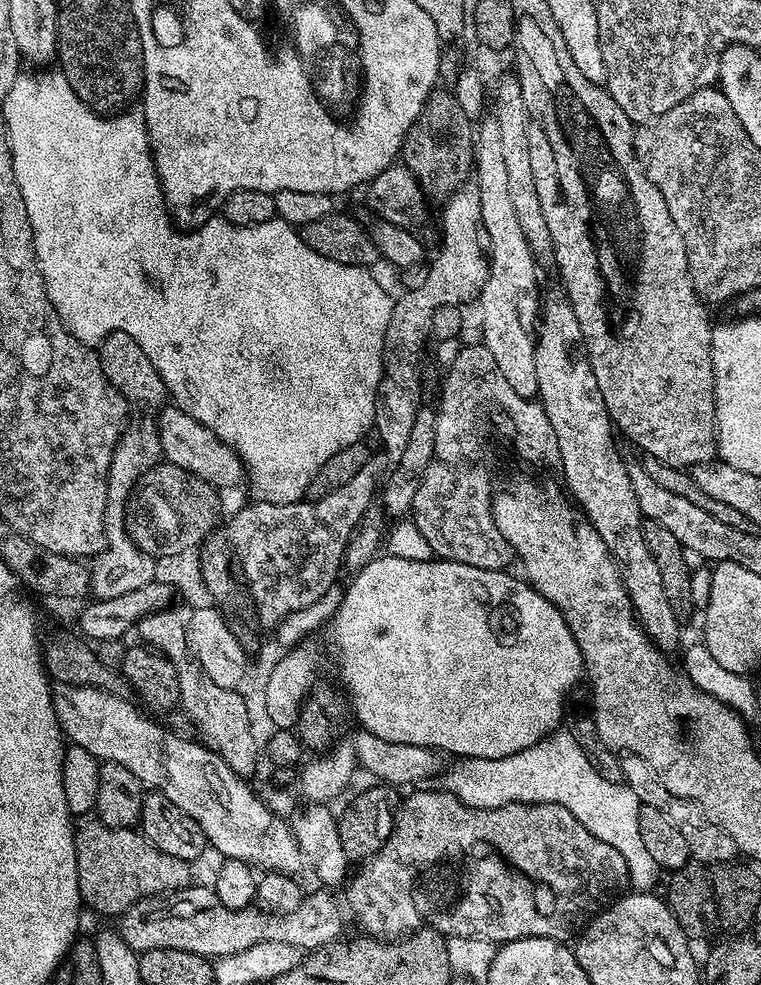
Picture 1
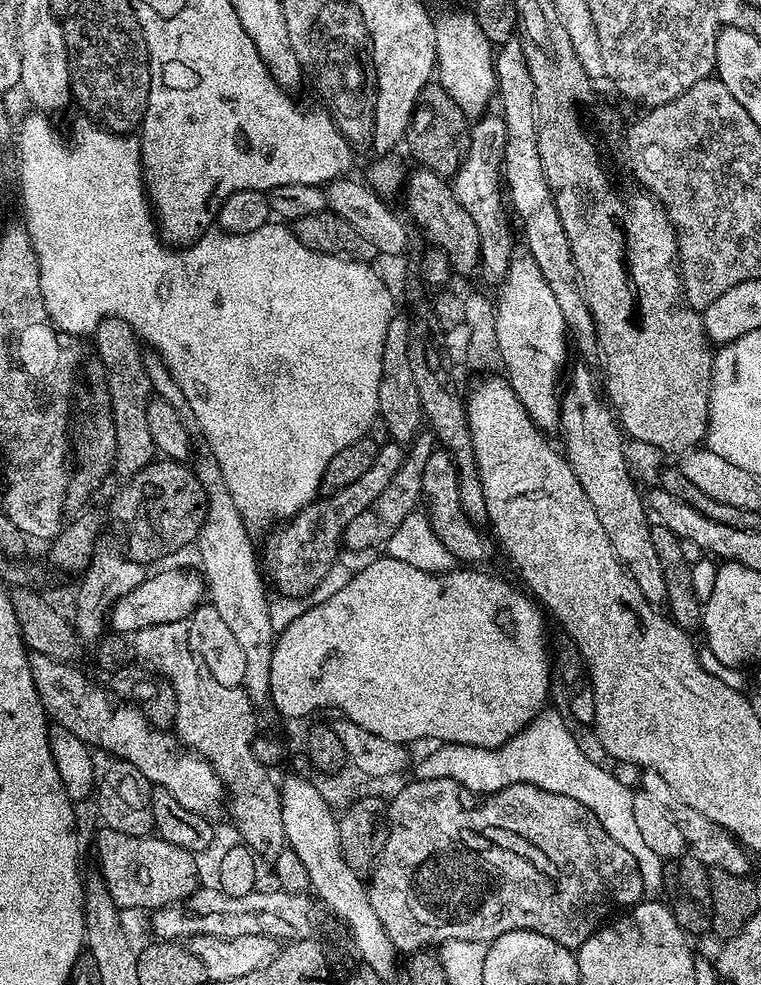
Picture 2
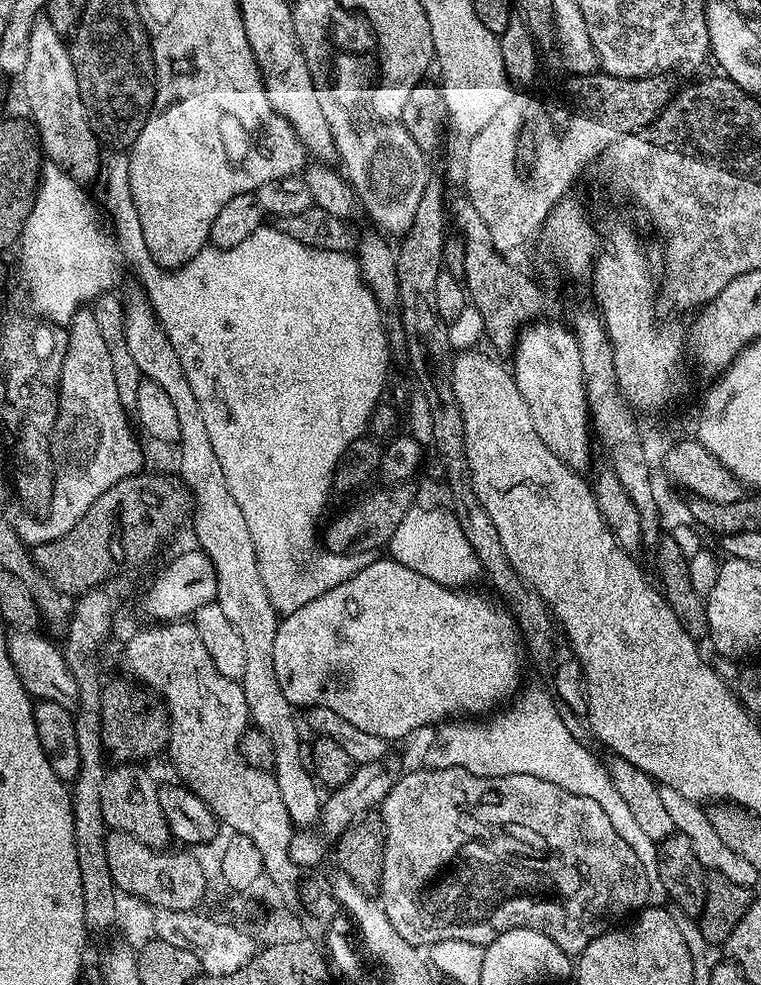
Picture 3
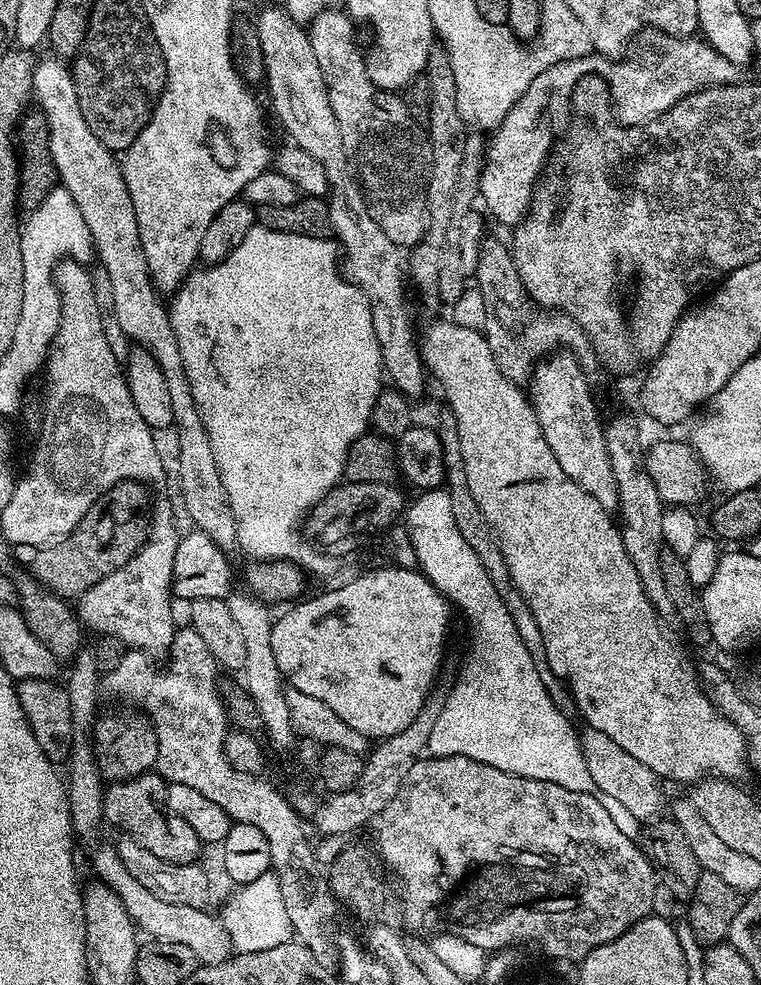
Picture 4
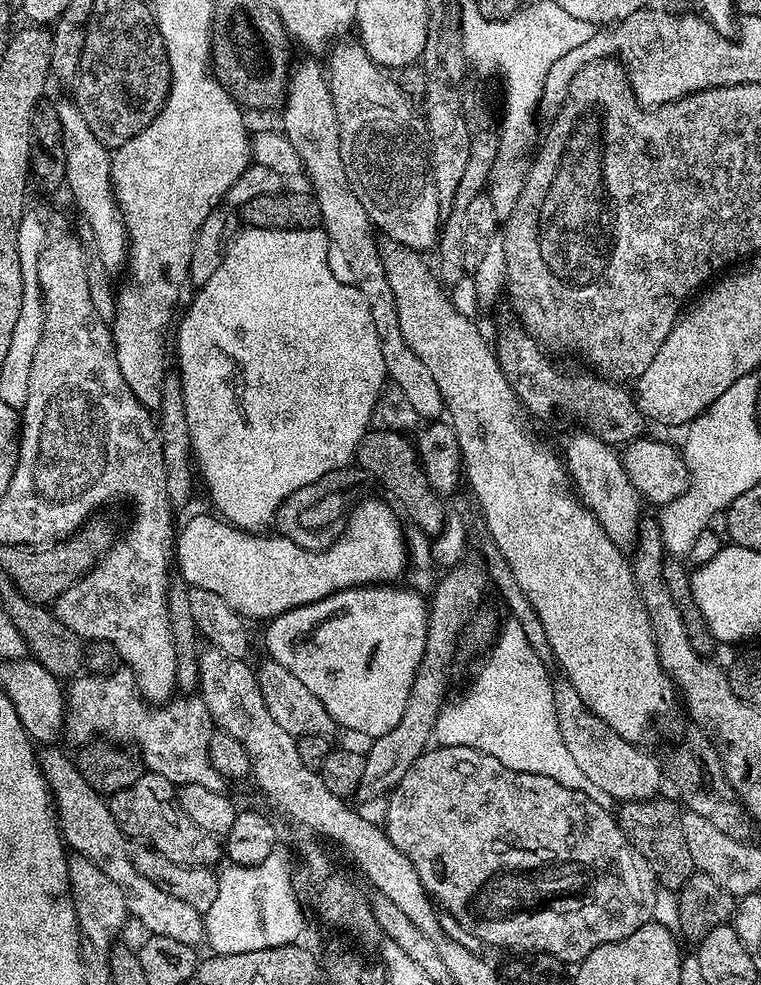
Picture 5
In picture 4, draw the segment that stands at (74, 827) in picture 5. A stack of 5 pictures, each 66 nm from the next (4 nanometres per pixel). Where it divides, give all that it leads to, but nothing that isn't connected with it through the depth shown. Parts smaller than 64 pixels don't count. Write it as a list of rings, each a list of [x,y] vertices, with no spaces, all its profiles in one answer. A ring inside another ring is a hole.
[[[115,847],[98,849],[92,856],[92,866],[100,875],[97,876],[99,883],[105,884],[107,888],[112,888],[114,894],[118,894],[118,898],[122,898],[122,906],[126,906],[132,921],[143,931],[145,928],[151,939],[178,942],[181,946],[194,950],[200,964],[217,964],[233,955],[231,938],[228,937],[227,930],[215,915],[212,917],[204,908],[182,906],[178,902],[162,902],[162,898],[150,894],[150,890],[146,890],[146,886],[142,886],[139,882],[134,882],[134,878],[130,878],[130,870],[126,870],[126,866],[122,866],[122,858],[116,853]]]

